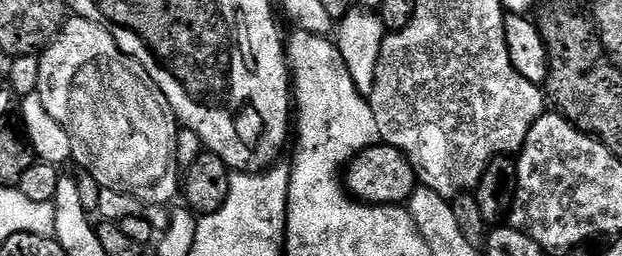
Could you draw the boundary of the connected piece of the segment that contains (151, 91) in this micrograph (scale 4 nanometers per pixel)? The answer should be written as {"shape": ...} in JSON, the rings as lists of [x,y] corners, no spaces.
{"shape":[[[77,17],[67,18],[62,24],[61,31],[58,36],[50,42],[49,47],[41,52],[39,58],[39,83],[37,95],[40,101],[44,101],[44,109],[48,109],[48,113],[56,121],[63,123],[63,126],[70,133],[72,140],[72,159],[77,166],[83,171],[87,171],[91,177],[98,182],[98,186],[102,189],[112,189],[116,193],[124,193],[131,195],[134,199],[150,203],[170,203],[174,198],[180,195],[180,168],[175,162],[175,147],[177,145],[177,135],[179,124],[172,118],[172,112],[166,105],[164,93],[160,93],[160,89],[156,85],[156,81],[152,81],[152,77],[148,77],[148,73],[138,64],[132,57],[128,57],[119,51],[116,41],[112,37],[112,33],[108,33],[108,29],[104,29],[100,25],[96,25],[96,21],[88,21]]]}

